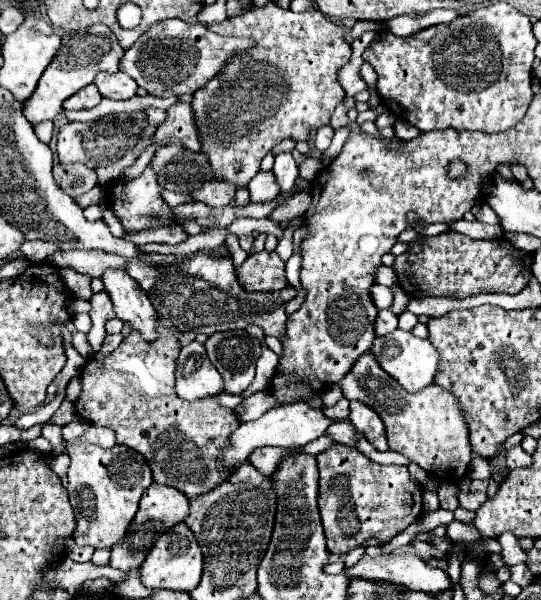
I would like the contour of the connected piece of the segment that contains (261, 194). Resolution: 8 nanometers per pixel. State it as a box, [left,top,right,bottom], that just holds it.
[249,170,281,202]

